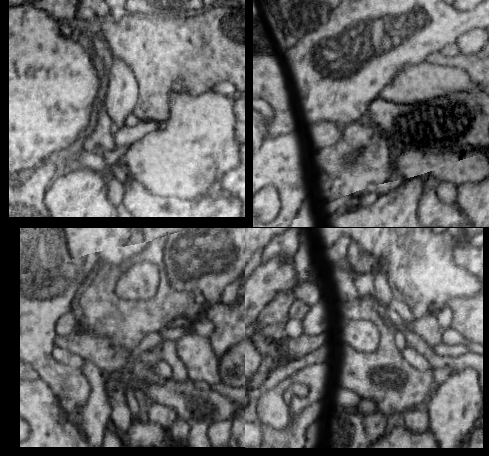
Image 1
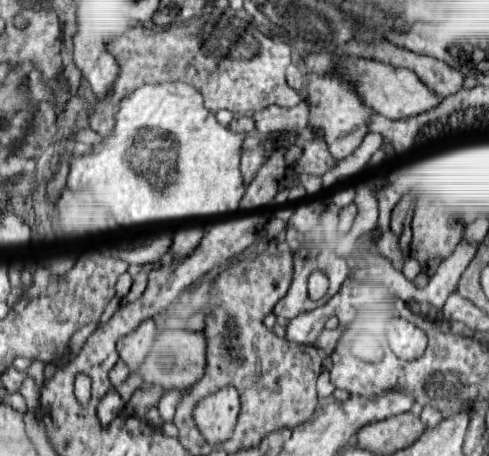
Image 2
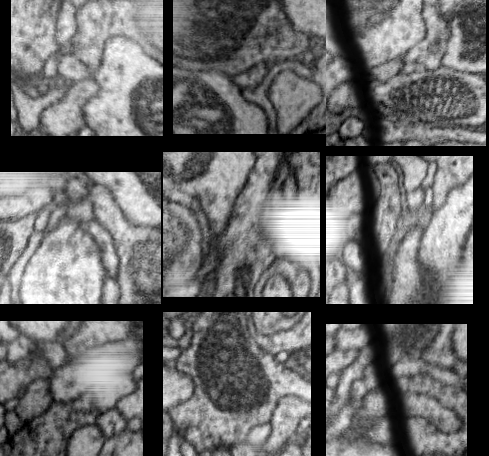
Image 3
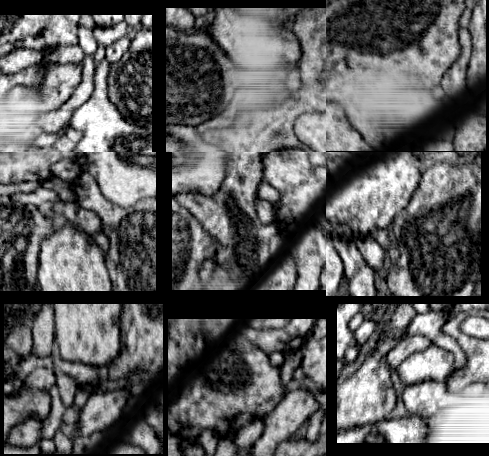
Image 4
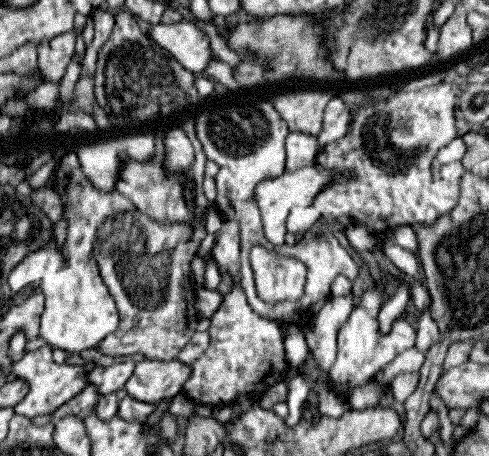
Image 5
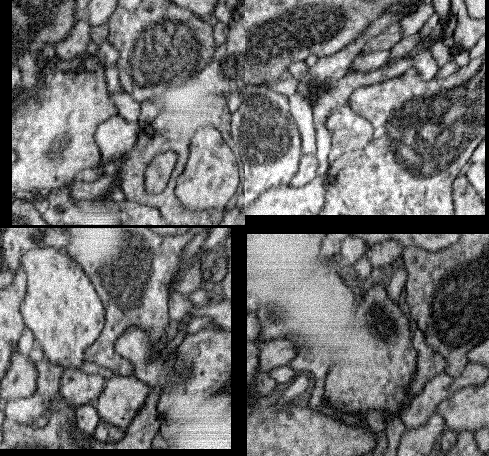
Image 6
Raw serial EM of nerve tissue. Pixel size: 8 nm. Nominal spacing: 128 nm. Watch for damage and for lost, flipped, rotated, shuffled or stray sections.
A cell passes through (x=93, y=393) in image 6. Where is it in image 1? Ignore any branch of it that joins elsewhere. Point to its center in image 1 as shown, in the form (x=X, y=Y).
(x=203, y=365)

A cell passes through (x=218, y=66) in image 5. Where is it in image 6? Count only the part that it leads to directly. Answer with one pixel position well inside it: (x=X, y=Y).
(x=223, y=14)

